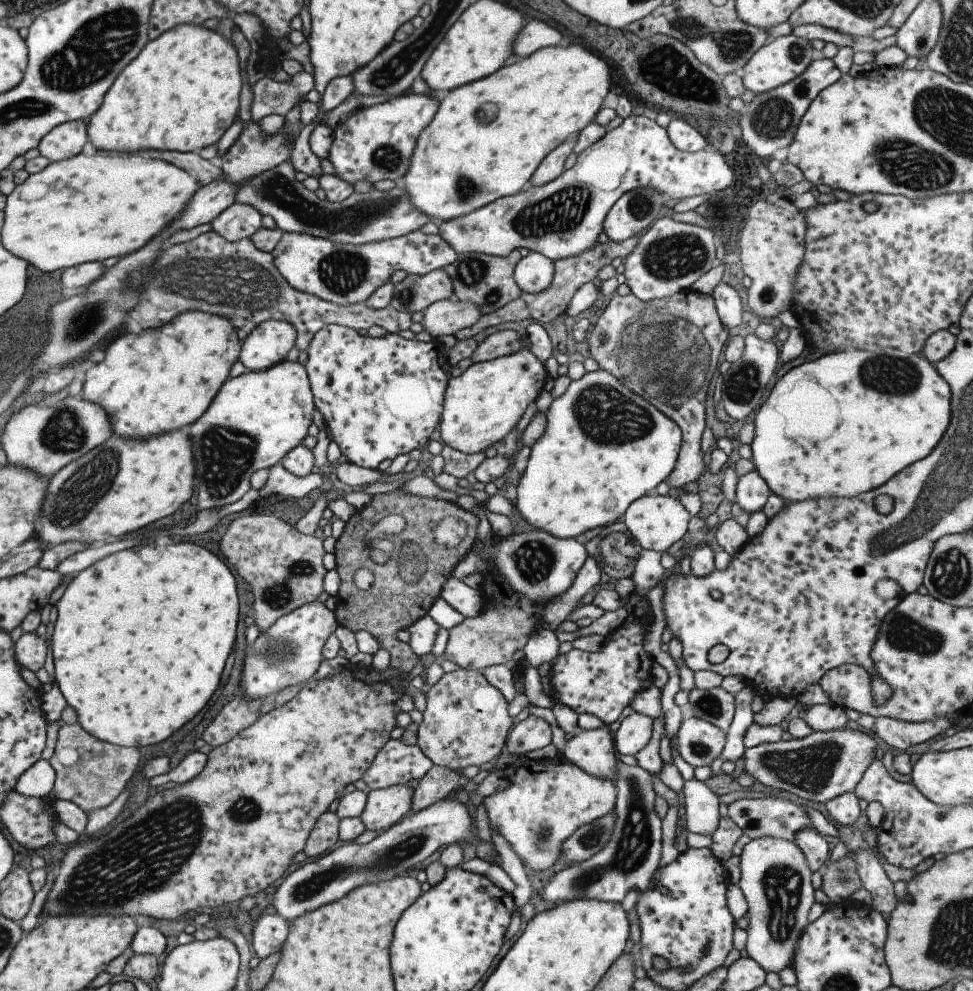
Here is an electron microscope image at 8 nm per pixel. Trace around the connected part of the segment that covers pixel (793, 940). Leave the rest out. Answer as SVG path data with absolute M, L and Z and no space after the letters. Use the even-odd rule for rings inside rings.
M774 837L751 839L742 847L739 856L739 882L737 887L743 894L747 909L745 952L765 973L778 973L785 966L791 967L794 950L802 929L808 924L807 913L813 904L814 890L811 886L812 873L807 867L804 855L792 841L783 841Z

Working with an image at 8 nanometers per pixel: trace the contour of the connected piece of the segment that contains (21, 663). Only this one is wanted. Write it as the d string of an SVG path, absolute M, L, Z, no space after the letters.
M24 633L13 644L15 663L21 668L36 673L44 665L47 648L43 642L43 637L33 633Z

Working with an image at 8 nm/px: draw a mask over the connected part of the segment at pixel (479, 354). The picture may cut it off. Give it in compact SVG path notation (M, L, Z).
M501 330L501 332L493 332L487 336L481 343L477 344L477 348L469 357L472 363L480 361L489 361L504 355L514 354L521 348L524 348L523 337L519 336L513 330Z

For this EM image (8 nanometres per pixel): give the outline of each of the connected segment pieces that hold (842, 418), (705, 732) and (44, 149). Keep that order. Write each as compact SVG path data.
M849 350L849 352L834 351L825 353L817 360L803 362L800 366L788 368L788 371L773 384L773 388L767 391L765 398L753 416L752 426L754 436L749 444L751 462L754 472L762 479L767 489L774 496L781 498L785 504L798 501L807 501L820 497L852 498L870 492L882 486L889 478L898 474L903 468L922 460L931 453L937 442L941 439L945 428L949 423L950 391L943 378L937 374L933 366L921 356L915 354L903 354L899 350L893 350L891 354L867 354L861 350Z
M696 717L683 720L676 731L678 756L690 768L709 767L722 752L726 734Z
M81 120L66 121L47 132L38 143L37 150L49 162L63 161L80 154L85 142L85 124Z

